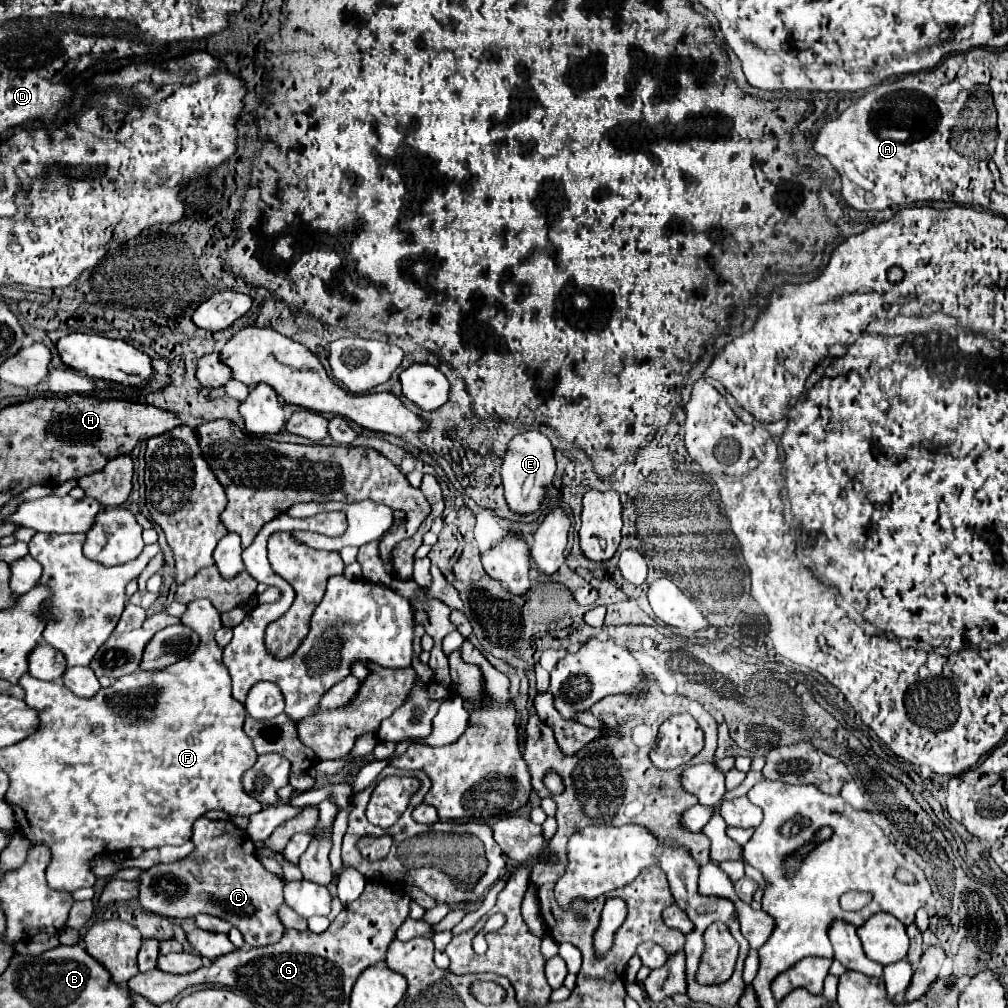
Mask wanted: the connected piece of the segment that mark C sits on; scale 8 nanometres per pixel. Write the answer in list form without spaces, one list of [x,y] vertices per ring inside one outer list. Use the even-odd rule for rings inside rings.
[[[201,816],[193,824],[193,842],[195,850],[187,858],[173,862],[173,864],[157,864],[141,876],[139,882],[139,902],[145,910],[167,916],[167,918],[191,918],[197,914],[211,914],[219,916],[233,926],[237,926],[249,946],[267,946],[281,940],[285,928],[277,918],[277,908],[283,902],[283,880],[275,874],[267,872],[263,864],[255,856],[255,846],[249,840],[247,832],[235,826],[231,820],[209,820]]]

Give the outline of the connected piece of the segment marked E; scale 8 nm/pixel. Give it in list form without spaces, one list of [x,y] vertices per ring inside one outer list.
[[[525,432],[515,436],[509,442],[507,456],[501,466],[501,478],[505,486],[505,500],[511,512],[515,514],[531,514],[541,508],[541,502],[545,500],[545,490],[553,484],[555,478],[555,456],[553,448],[547,436],[541,432]]]

